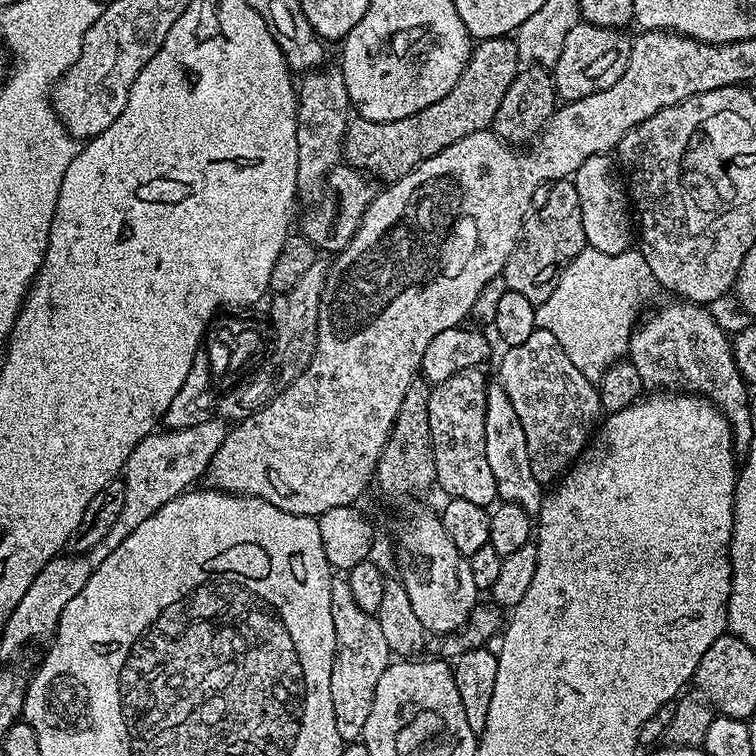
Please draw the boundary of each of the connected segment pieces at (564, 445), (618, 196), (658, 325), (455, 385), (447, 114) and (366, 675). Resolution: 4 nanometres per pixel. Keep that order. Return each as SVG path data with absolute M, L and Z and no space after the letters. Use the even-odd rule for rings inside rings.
M537 328L522 346L509 348L503 354L498 383L506 390L518 422L522 422L534 478L541 486L551 485L571 468L593 435L598 424L596 415L602 412L600 393L597 385L566 358L566 350L558 346L558 338L550 330Z
M605 153L588 158L572 179L578 190L585 243L601 251L602 254L620 254L629 251L631 247L630 240L632 238L633 241L634 238L634 222L625 183L615 161L610 159L612 158Z
M677 299L676 304L668 304L660 308L649 320L641 319L632 329L632 337L628 343L627 359L632 361L634 370L638 370L638 378L642 378L648 390L687 390L689 393L704 397L728 419L732 428L732 439L735 447L747 450L754 430L750 426L749 385L740 377L736 359L732 356L732 340L724 333L724 328L711 316L707 307L690 304L687 300Z
M479 367L458 370L458 374L450 374L446 382L435 385L430 394L430 438L434 450L434 466L436 467L436 484L445 492L445 497L457 500L466 498L466 502L474 502L478 506L488 508L497 503L494 474L490 474L490 462L486 462L486 390L490 383L480 373Z
M499 36L479 41L473 47L458 82L454 82L454 90L450 90L446 98L438 98L434 106L426 106L426 110L418 110L418 114L394 122L349 119L343 159L351 168L366 172L380 182L406 178L406 174L426 162L426 158L434 158L434 154L446 150L446 146L454 146L458 138L491 129L494 114L498 114L498 105L502 103L502 94L510 90L510 82L514 82L519 64L515 39Z
M333 579L330 590L330 615L334 618L336 635L336 657L330 674L330 702L334 702L334 726L338 726L338 734L344 741L356 742L363 737L366 718L370 718L370 706L374 706L374 690L378 690L378 678L382 678L382 674L388 668L390 653L386 646L386 638L382 635L382 626L378 626L373 613L362 610L362 606L354 602L354 594L350 594L347 579Z

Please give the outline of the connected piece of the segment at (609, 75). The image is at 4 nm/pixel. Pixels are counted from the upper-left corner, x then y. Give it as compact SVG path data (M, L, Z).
M579 23L566 34L566 46L562 46L562 54L558 54L556 67L551 69L552 82L556 86L557 97L567 102L586 98L598 90L606 90L622 78L626 66L630 62L630 50L633 37L619 28L603 28L593 24Z

